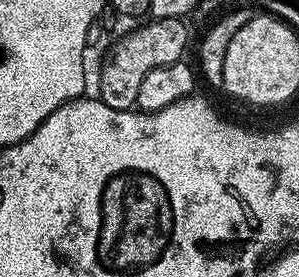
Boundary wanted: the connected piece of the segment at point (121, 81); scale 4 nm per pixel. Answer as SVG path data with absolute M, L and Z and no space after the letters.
M185 18L180 19L150 19L149 21L143 22L141 25L143 27L138 27L135 29L135 31L130 31L127 33L126 36L123 37L122 40L119 41L118 44L115 45L114 48L110 51L110 56L106 59L106 64L102 67L102 72L98 75L98 91L97 94L100 96L102 103L104 105L108 105L112 109L120 109L121 111L129 111L131 108L133 108L136 104L136 93L140 93L140 85L144 81L144 77L148 73L152 73L152 69L156 69L160 65L172 65L173 63L179 62L183 58L182 55L186 51L186 46L190 43L190 31L188 28L186 28L186 22L187 20Z

